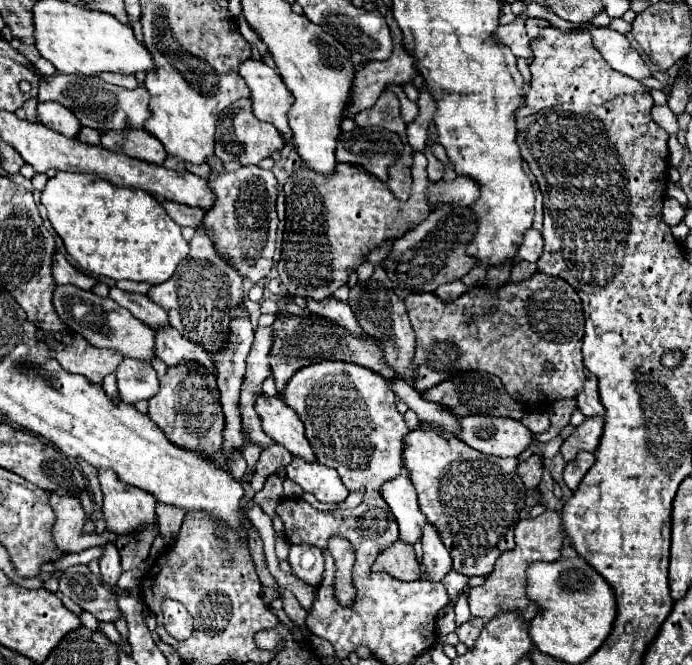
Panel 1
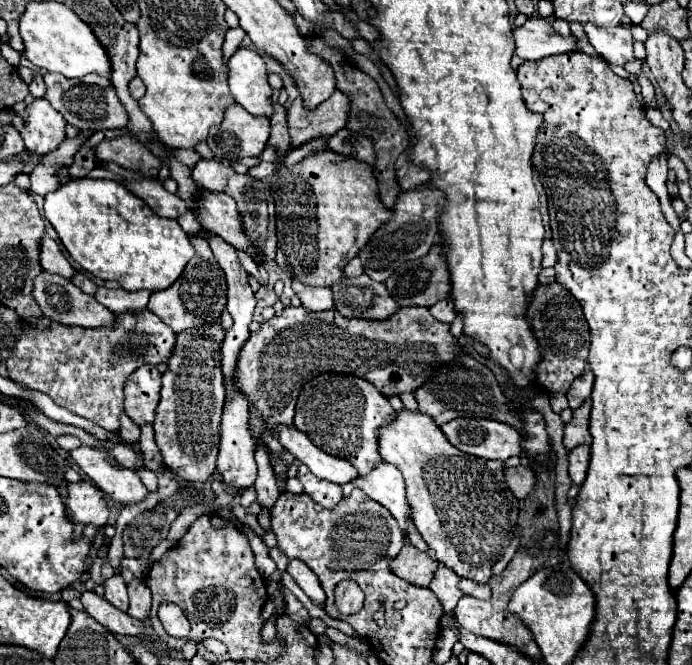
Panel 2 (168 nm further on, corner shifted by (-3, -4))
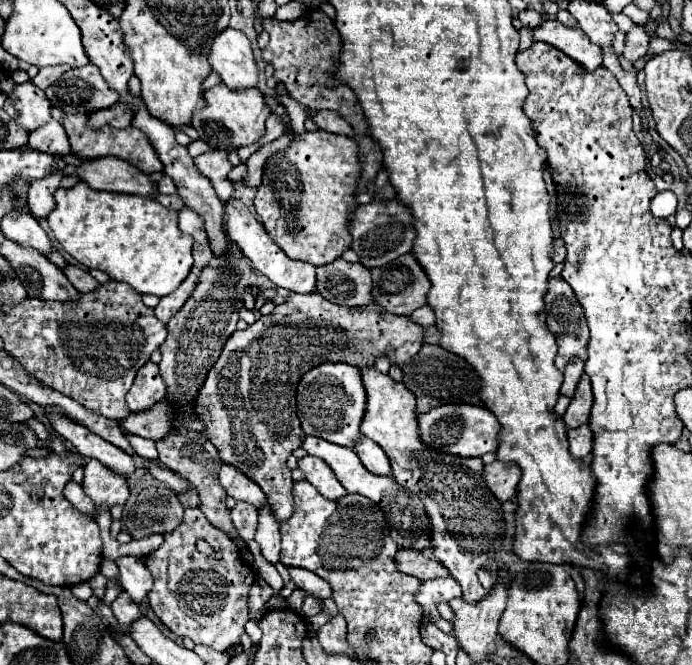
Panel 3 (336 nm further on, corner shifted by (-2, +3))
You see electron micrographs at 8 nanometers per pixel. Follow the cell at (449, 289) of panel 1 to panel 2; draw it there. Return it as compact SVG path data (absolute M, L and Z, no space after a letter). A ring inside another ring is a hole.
M446 298L446 300L440 300L440 304L434 304L432 308L428 308L430 314L438 320L438 322L444 322L444 324L452 324L454 318L456 318L456 312L454 312L454 306L452 306L452 300Z

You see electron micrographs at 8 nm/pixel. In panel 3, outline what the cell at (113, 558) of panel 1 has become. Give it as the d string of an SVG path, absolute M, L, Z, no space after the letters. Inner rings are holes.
M121 591L117 595L117 599L111 603L111 609L113 609L113 613L115 613L115 617L117 617L119 625L121 625L121 631L125 631L125 633L127 633L131 621L135 621L135 617L141 615L137 603L133 603L131 597L127 597L125 591Z

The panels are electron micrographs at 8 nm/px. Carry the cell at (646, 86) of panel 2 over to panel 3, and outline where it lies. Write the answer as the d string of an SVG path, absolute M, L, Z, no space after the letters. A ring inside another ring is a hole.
M633 29L627 33L627 45L625 45L625 51L623 51L623 57L627 61L639 61L645 57L647 53L647 45L649 45L649 35L643 31L643 29Z

